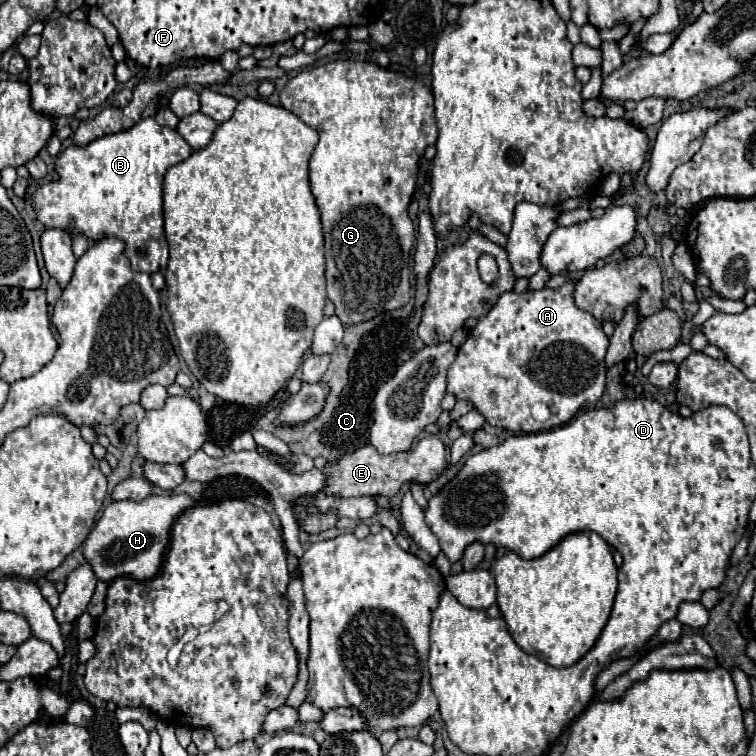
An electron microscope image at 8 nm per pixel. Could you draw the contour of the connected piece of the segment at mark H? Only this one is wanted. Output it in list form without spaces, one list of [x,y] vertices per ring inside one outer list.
[[[187,494],[147,496],[141,502],[123,500],[109,504],[85,542],[85,558],[93,566],[97,578],[111,582],[119,576],[131,576],[135,580],[149,580],[155,576],[169,544],[171,526],[189,506],[193,506],[193,498]]]

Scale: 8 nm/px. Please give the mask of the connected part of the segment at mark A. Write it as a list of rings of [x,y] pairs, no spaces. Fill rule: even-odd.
[[[567,280],[557,290],[541,288],[525,290],[521,294],[511,290],[499,296],[497,304],[477,322],[465,344],[459,348],[459,354],[447,372],[447,392],[455,394],[459,400],[471,400],[491,426],[523,434],[567,424],[581,408],[593,406],[605,390],[605,352],[609,338],[597,318],[577,308],[573,290],[575,282]],[[537,402],[547,404],[551,410],[551,416],[545,422],[535,422],[531,416],[531,406]]]

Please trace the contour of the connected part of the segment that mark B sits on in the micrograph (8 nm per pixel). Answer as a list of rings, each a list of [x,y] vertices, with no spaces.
[[[143,118],[133,128],[101,136],[83,148],[69,146],[57,156],[59,180],[41,186],[29,186],[27,192],[31,192],[35,214],[45,228],[61,228],[71,234],[81,232],[91,240],[99,240],[103,236],[121,238],[125,242],[125,256],[129,258],[131,268],[153,274],[165,270],[169,258],[163,232],[163,176],[171,166],[187,160],[191,154],[193,148],[183,140],[183,136],[179,136],[177,130],[159,126],[155,118]]]

